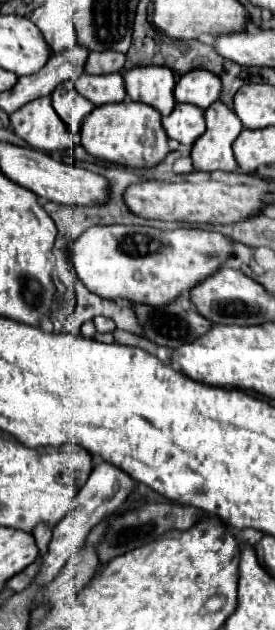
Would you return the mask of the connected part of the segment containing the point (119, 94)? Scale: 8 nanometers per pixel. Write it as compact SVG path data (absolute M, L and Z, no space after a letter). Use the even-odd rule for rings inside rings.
M83 72L75 80L75 86L77 86L77 92L83 94L95 106L109 104L109 102L121 102L127 96L121 74L95 76L95 74Z

